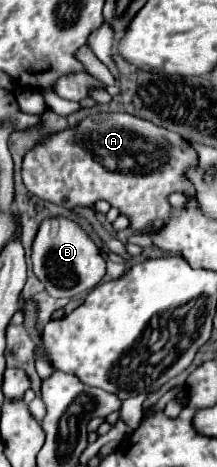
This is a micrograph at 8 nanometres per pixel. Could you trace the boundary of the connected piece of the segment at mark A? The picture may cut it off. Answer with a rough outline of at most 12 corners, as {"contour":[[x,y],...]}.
{"contour":[[98,113],[22,163],[68,209],[106,199],[146,231],[198,163],[178,133]]}

